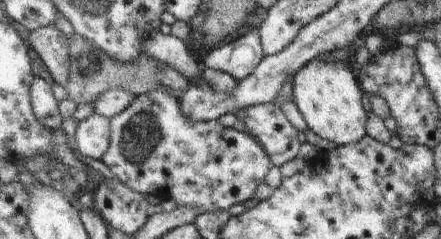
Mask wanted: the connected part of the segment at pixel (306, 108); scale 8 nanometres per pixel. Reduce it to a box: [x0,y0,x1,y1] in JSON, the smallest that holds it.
[292,61,368,147]

